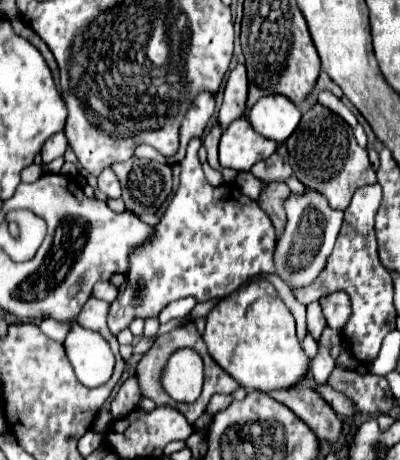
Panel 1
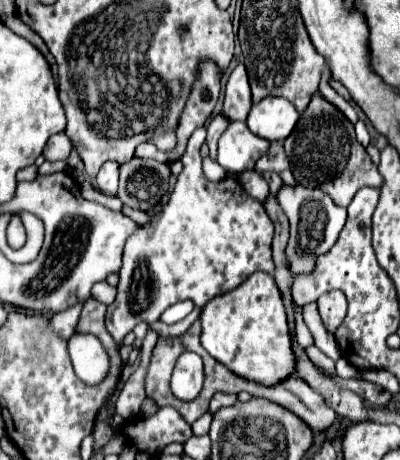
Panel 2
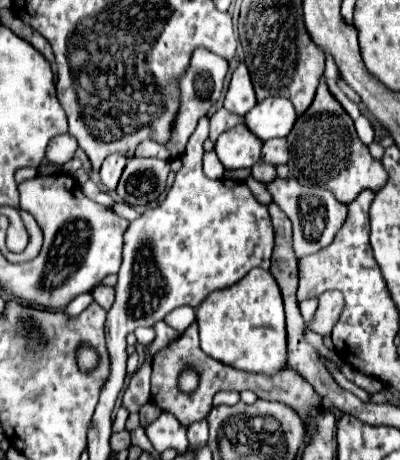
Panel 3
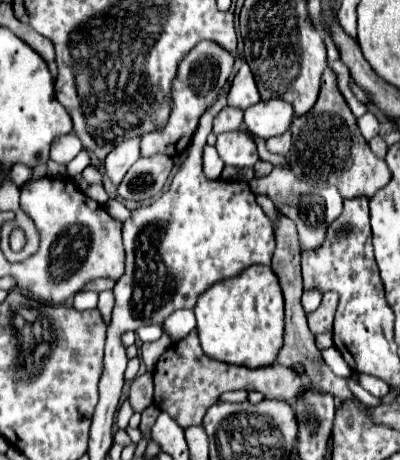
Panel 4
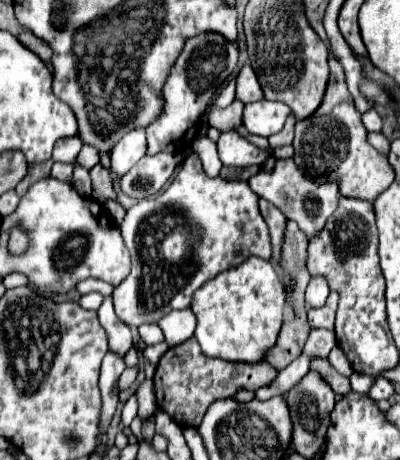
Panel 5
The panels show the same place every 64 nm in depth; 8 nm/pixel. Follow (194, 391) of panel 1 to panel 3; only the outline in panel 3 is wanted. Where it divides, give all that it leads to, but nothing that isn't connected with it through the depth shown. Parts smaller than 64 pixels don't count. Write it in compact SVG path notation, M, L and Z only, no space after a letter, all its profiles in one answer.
M192 368L184 370L182 376L180 376L180 388L182 388L184 392L192 392L196 386L198 386L198 374L196 374Z

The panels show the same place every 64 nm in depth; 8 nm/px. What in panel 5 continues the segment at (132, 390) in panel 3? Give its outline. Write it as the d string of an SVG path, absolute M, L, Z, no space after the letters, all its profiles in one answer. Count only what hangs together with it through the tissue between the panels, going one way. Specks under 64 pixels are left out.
M144 380L144 382L138 386L136 394L138 394L138 404L140 404L140 408L138 408L138 418L140 418L142 422L146 422L146 420L158 410L152 382L150 382L150 380Z

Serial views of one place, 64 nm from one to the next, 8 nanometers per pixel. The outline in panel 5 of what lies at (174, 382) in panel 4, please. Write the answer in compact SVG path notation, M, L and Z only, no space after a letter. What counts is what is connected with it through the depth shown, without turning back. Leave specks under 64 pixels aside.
M194 338L186 340L180 346L170 348L158 362L154 374L154 388L158 408L166 410L180 426L194 426L198 428L208 406L220 398L232 398L238 390L258 390L270 380L276 378L276 370L262 362L262 364L232 364L228 360L216 360L204 356L198 342Z

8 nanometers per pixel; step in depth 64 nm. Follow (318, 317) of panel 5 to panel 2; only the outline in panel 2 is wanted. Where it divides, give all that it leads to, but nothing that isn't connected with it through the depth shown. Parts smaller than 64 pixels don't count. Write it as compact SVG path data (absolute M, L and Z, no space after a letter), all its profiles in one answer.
M340 290L326 292L324 296L318 298L318 312L328 332L334 332L338 328L338 324L346 316L346 310L348 310L348 302Z

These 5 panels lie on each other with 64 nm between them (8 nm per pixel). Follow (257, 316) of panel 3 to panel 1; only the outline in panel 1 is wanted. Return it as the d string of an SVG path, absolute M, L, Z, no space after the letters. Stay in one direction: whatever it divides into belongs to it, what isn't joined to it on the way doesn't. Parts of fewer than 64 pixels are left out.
M256 278L214 304L214 308L206 314L202 338L208 346L208 354L248 390L254 388L270 392L290 388L304 378L310 368L308 356L296 338L294 316L266 278Z

